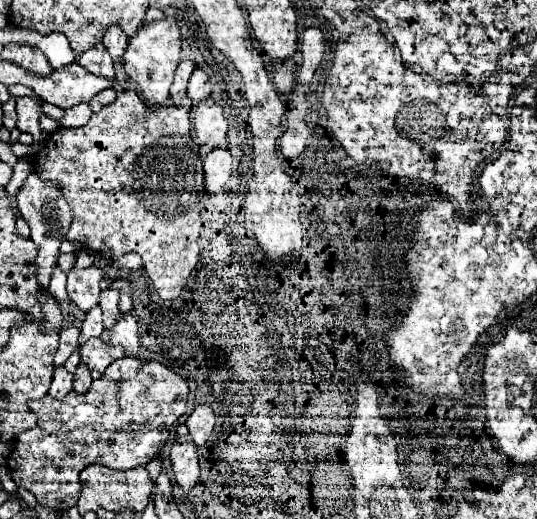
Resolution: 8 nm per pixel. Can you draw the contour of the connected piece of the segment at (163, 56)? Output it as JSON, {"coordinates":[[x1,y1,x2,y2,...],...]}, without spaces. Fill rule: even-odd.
{"coordinates":[[173,17,145,23,131,39,127,45,127,51,123,55,123,65,127,75,139,85,141,95,147,103,151,105,167,105,169,101,169,87,173,83,175,69,181,61,181,33]]}

